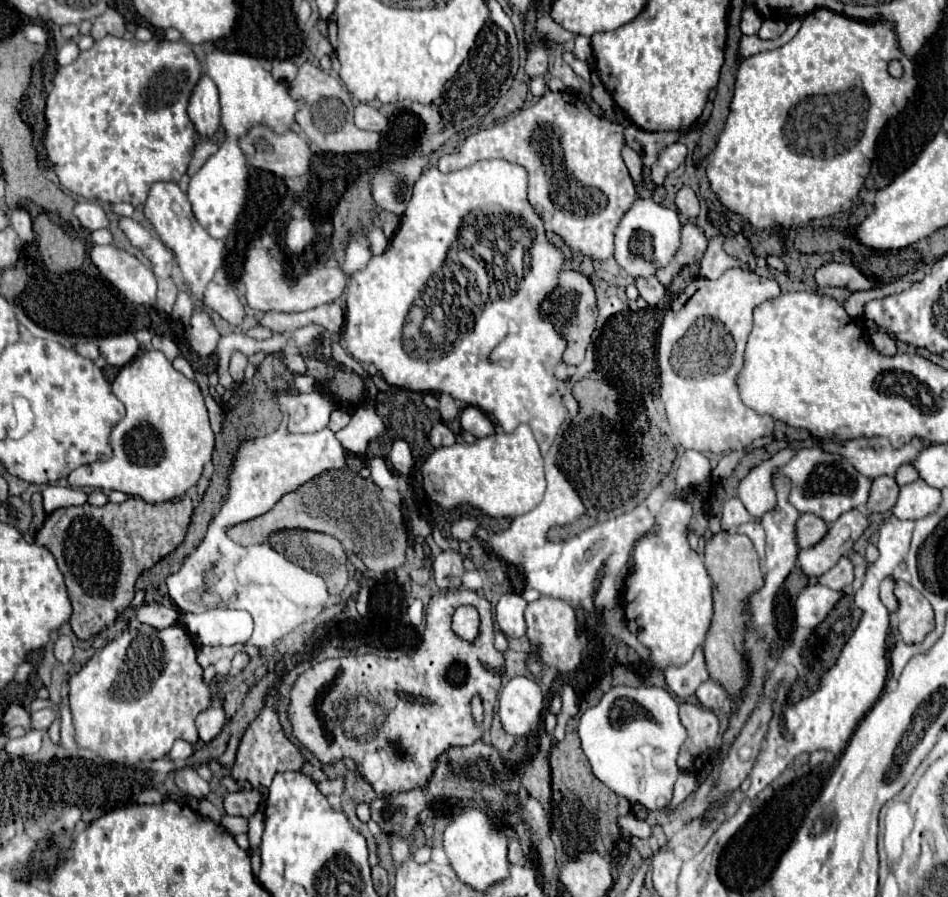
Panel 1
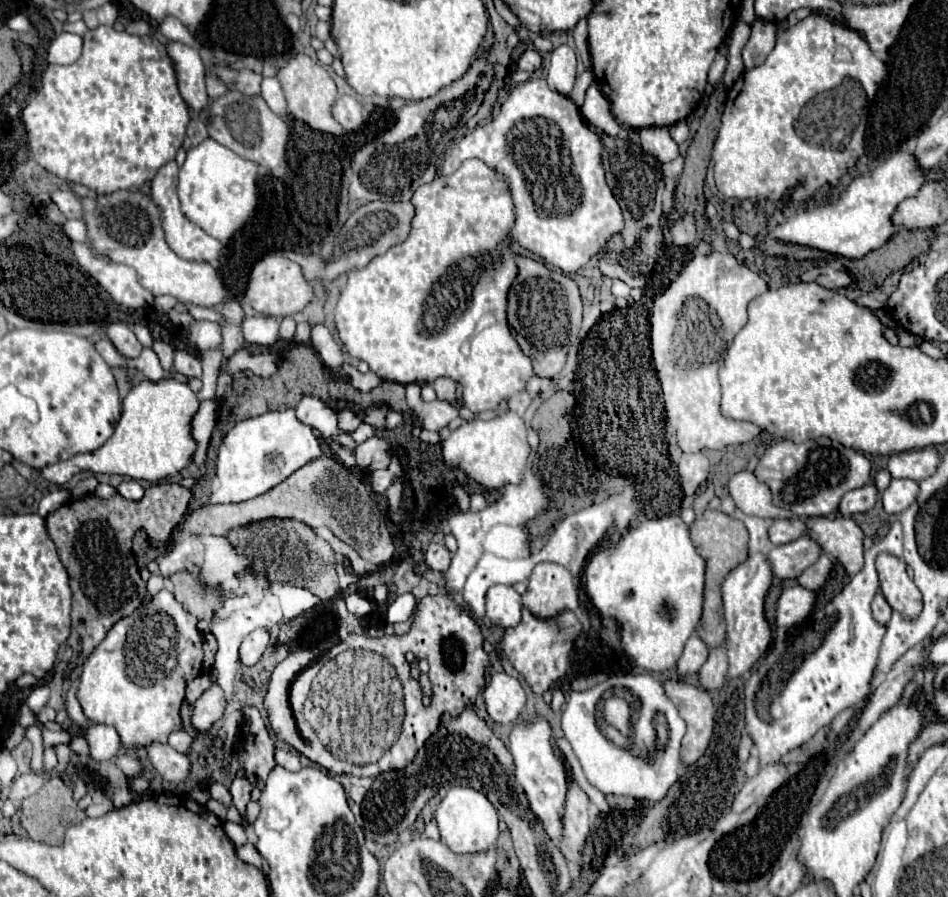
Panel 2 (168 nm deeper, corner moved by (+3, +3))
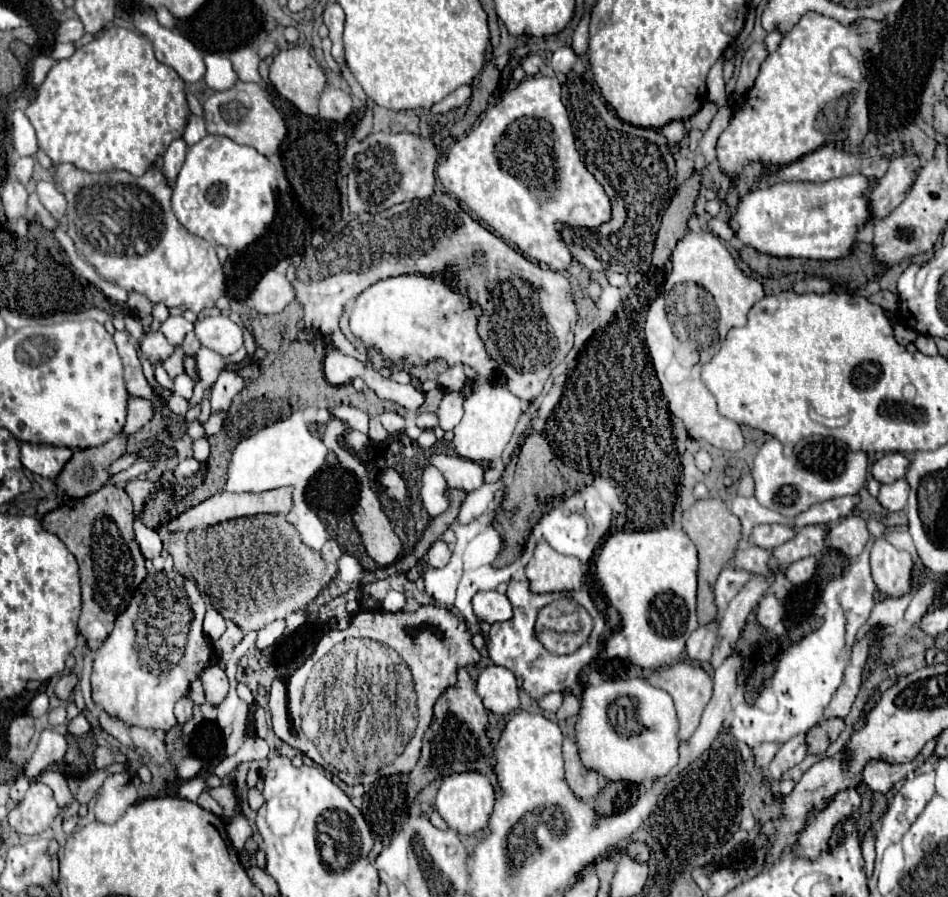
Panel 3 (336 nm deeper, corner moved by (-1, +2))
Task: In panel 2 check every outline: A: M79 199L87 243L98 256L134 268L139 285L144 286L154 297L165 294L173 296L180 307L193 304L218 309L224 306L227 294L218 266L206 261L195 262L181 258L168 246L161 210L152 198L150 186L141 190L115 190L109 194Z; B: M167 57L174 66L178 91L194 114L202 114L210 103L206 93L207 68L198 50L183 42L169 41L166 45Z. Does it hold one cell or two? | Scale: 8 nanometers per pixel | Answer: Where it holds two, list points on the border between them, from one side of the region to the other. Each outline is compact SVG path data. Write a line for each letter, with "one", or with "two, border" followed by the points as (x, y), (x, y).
A: one
B: one

